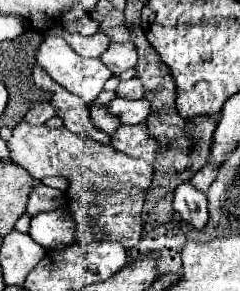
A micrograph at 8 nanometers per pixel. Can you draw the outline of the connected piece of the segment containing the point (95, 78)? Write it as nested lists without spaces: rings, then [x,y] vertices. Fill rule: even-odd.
[[[45,37],[45,41],[39,47],[37,63],[49,73],[53,81],[57,81],[63,89],[83,99],[85,105],[92,103],[104,88],[105,81],[111,77],[111,71],[99,61],[99,59],[87,59],[81,57],[63,37]]]

